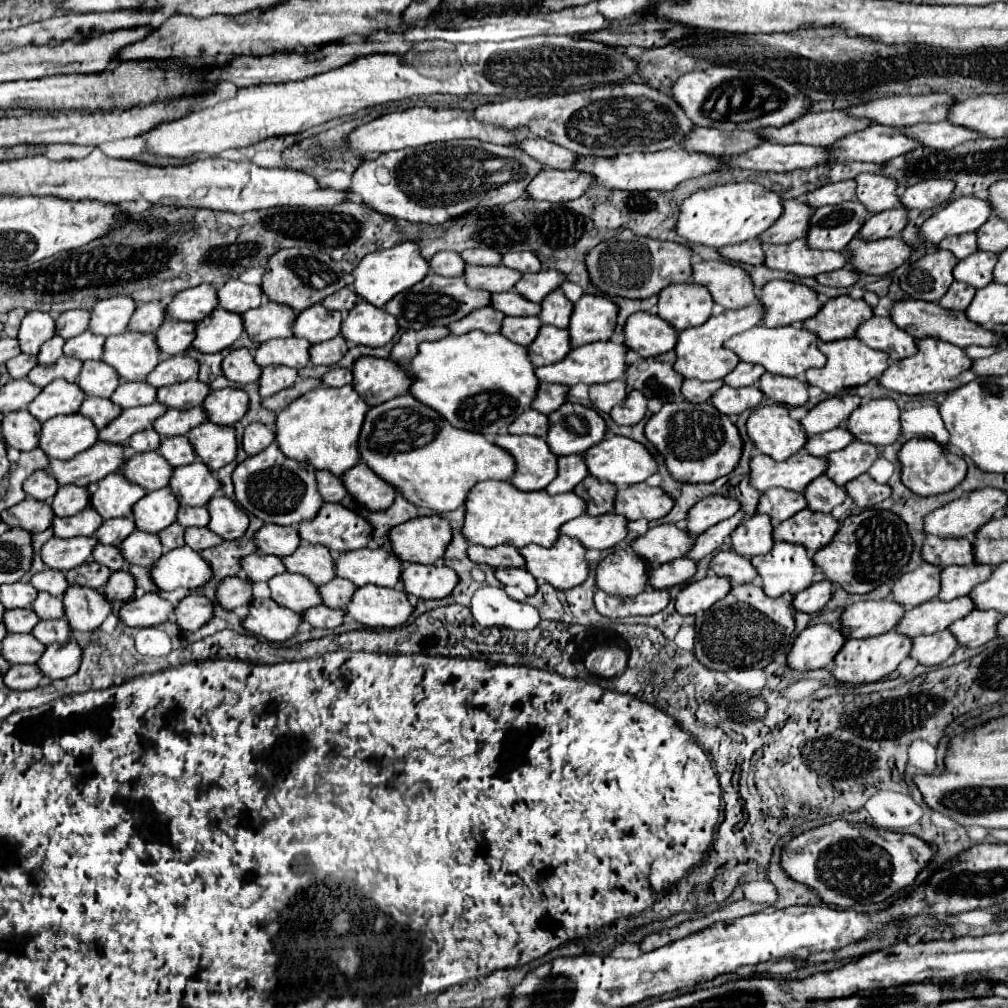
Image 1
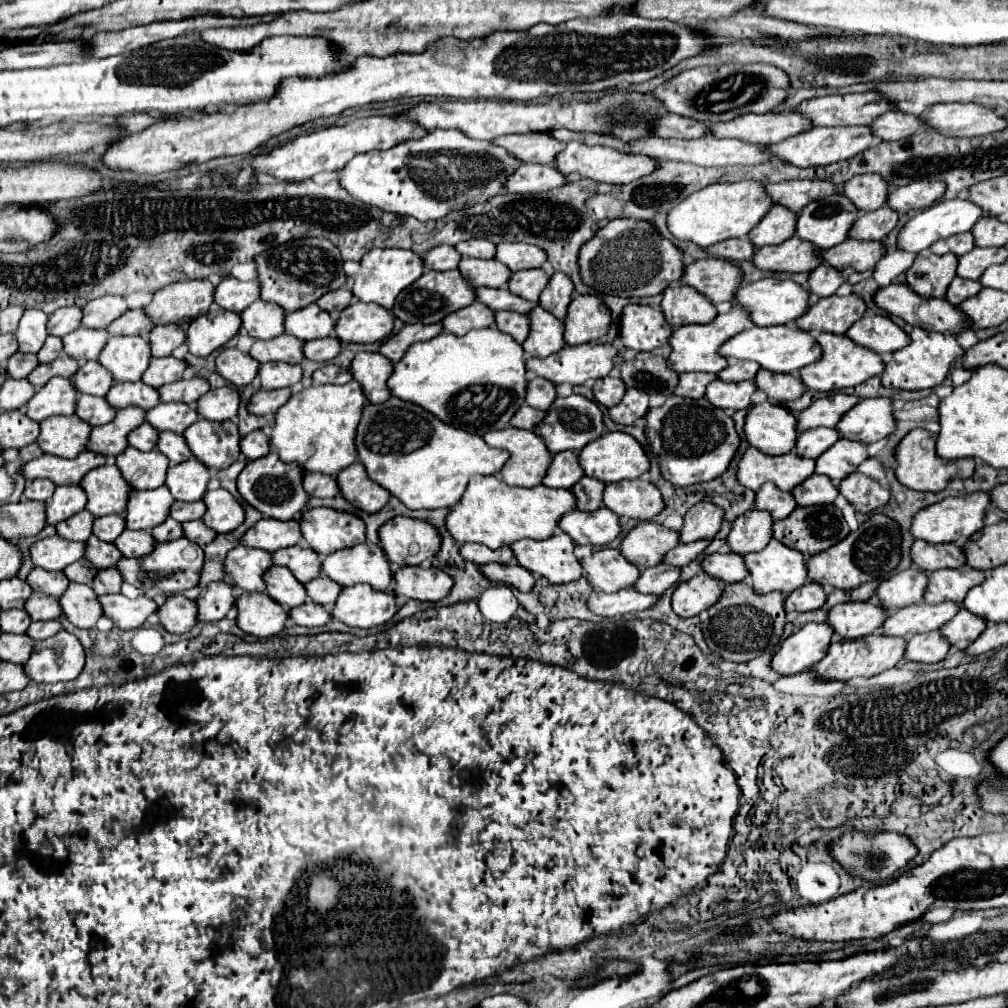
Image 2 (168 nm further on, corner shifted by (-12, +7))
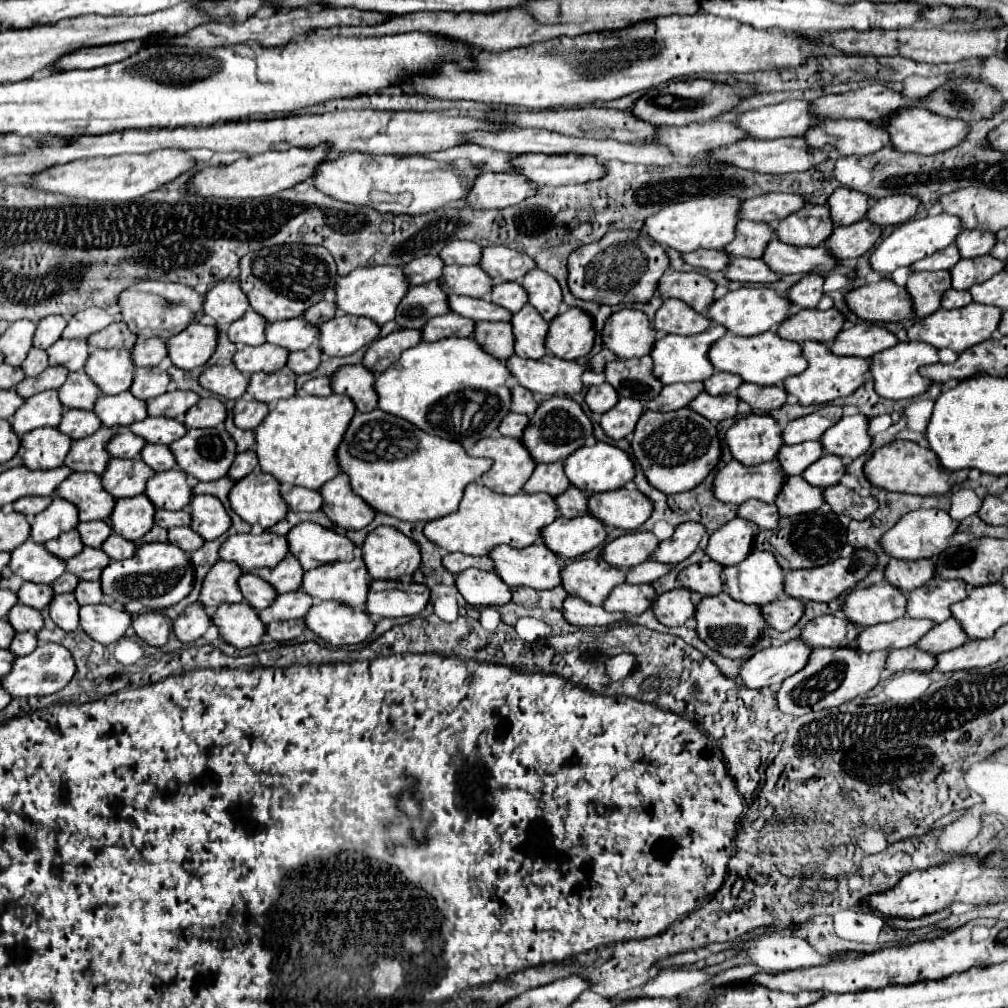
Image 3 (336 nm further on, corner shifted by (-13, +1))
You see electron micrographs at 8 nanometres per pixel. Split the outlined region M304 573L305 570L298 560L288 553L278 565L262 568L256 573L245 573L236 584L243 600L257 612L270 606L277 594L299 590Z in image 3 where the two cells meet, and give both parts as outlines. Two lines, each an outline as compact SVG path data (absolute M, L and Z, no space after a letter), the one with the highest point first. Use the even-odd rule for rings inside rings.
M287 554L278 565L256 571L258 577L274 588L275 594L285 594L299 590L305 570L295 557Z
M257 573L243 574L236 584L240 594L243 595L243 600L256 612L270 606L277 596L274 588L271 588L271 585L263 581L261 577L258 577Z

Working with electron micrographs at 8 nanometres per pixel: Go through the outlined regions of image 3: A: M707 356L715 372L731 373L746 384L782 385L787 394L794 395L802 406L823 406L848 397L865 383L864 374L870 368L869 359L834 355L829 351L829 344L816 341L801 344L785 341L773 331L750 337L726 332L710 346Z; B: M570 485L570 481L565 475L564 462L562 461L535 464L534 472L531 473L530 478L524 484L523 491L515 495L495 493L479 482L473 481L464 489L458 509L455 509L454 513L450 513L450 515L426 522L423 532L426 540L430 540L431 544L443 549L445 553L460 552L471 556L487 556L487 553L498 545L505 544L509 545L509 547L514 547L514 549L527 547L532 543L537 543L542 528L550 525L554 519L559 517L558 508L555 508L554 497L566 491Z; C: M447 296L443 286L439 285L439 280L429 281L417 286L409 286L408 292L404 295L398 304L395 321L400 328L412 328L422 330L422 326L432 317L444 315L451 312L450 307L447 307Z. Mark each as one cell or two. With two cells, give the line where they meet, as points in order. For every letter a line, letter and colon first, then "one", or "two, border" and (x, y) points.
A: two, border (801, 344), (801, 354), (806, 362), (806, 366), (798, 374), (789, 376), (782, 384)
B: two, border (522, 491), (528, 493), (546, 492), (553, 497)
C: one

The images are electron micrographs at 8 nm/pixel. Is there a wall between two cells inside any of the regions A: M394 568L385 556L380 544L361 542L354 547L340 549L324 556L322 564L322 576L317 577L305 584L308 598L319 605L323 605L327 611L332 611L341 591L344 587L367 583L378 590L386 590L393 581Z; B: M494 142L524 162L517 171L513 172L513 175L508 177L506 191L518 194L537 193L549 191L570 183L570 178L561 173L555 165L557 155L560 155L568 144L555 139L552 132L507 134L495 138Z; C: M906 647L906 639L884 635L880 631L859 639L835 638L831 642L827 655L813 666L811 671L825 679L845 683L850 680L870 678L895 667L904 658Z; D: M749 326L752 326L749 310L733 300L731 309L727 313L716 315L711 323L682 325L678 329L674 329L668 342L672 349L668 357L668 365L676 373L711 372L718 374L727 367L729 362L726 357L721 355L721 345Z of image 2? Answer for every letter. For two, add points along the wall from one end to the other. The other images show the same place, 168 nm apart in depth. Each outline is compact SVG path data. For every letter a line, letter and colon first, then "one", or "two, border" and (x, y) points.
A: two, border (322, 574), (333, 581), (344, 586)
B: two, border (524, 163), (539, 163), (554, 164)
C: one
D: one

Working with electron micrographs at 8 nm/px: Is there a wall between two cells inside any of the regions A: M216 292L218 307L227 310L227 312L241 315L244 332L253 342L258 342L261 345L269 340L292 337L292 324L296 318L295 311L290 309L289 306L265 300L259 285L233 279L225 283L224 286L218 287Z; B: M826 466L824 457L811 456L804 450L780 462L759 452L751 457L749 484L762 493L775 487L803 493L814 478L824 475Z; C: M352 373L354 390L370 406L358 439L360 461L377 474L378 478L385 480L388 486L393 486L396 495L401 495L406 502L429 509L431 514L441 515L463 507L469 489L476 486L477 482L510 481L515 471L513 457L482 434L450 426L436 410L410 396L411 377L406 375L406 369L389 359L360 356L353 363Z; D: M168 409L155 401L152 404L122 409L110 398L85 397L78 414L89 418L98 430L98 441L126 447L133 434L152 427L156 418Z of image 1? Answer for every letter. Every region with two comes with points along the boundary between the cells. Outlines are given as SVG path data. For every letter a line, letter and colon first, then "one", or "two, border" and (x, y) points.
A: two, border (265, 300), (257, 307), (249, 308), (239, 314)
B: one
C: two, border (407, 393), (387, 399), (370, 408)
D: two, border (122, 409), (110, 421), (98, 431)

